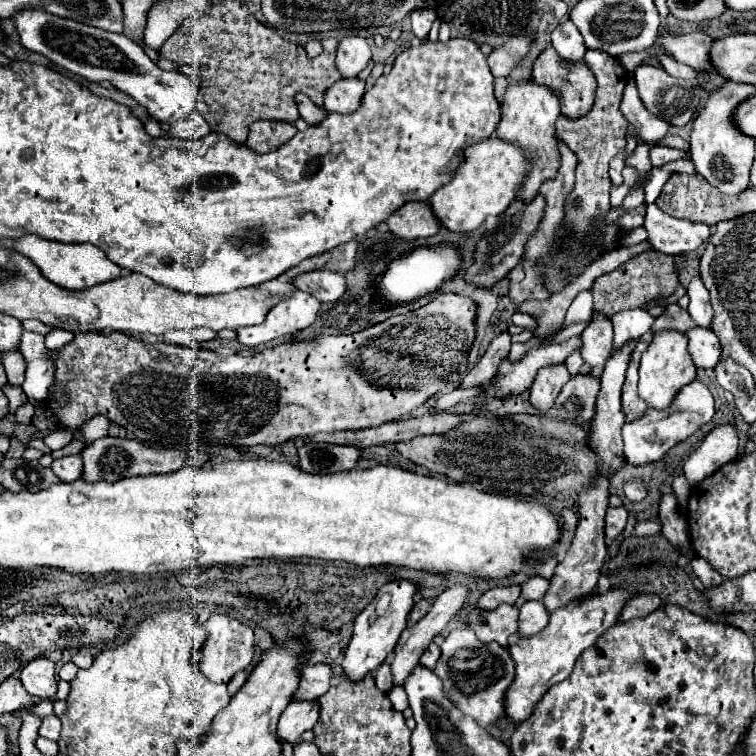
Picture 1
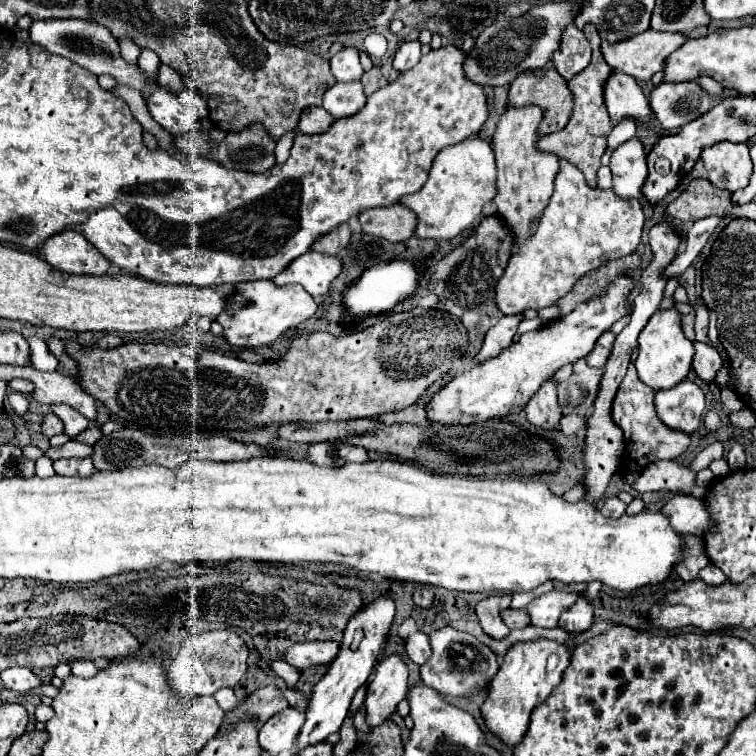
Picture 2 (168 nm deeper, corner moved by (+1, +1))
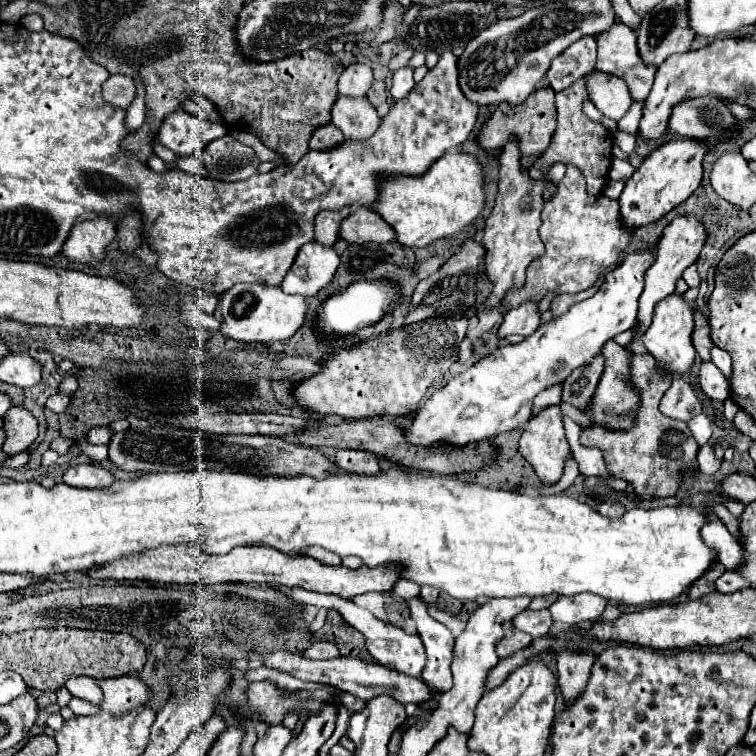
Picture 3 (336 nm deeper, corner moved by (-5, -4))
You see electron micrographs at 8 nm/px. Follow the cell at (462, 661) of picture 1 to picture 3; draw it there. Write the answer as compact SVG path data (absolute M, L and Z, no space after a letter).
M412 598L408 604L428 656L422 680L438 692L448 692L452 688L450 664L454 660L454 636L444 624L430 618L426 604L420 598Z

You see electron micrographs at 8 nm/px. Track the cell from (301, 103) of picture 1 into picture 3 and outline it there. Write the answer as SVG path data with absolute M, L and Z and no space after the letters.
M326 124L326 126L314 130L314 134L310 138L310 148L312 150L326 150L326 148L334 148L342 142L344 142L342 132L338 132L338 128L334 124Z

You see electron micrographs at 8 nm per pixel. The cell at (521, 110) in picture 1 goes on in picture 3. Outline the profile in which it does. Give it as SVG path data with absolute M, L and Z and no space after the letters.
M510 136L506 142L502 154L500 154L500 182L498 182L498 196L496 204L492 208L492 214L486 220L484 238L482 244L486 248L486 274L494 282L494 290L490 298L486 300L486 306L496 306L502 296L510 288L518 288L526 280L526 268L544 252L544 244L540 240L538 228L542 224L540 212L544 206L544 190L552 184L558 184L566 172L564 164L554 164L550 170L534 180L530 178L528 170L520 164L520 148L518 148L518 136Z

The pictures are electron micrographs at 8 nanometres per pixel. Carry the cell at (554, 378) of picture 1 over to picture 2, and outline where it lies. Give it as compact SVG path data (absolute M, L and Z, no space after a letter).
M550 379L540 387L540 391L528 401L526 405L526 419L534 427L546 429L546 431L556 431L560 429L560 417L562 409L556 401L556 383Z

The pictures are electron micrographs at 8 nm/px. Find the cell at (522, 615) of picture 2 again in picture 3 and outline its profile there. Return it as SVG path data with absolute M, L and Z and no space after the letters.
M524 610L520 612L514 620L512 620L514 628L530 634L532 638L538 638L538 636L546 636L550 626L552 626L552 618L550 618L550 612L548 610L538 610L538 612L532 612L532 610Z

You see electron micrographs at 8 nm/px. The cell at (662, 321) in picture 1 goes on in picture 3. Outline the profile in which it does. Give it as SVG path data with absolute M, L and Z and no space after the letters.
M696 312L694 314L694 332L692 332L692 344L698 352L698 356L702 360L710 360L710 326L708 326L708 320L702 312Z

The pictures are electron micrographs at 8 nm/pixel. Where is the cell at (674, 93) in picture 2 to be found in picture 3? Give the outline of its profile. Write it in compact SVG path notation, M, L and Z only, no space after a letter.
M690 98L672 108L668 126L684 138L710 138L730 132L736 118L724 100L718 98Z

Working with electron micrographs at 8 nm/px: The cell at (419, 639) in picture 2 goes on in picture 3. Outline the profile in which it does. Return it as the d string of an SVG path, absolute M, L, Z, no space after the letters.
M276 586L278 590L290 594L296 602L300 604L310 604L310 606L316 606L316 608L334 608L336 612L342 614L342 618L358 628L364 636L366 636L366 648L368 652L386 668L394 668L398 672L404 672L404 674L410 674L410 676L420 676L422 674L422 668L426 666L426 652L422 648L422 640L418 634L406 634L402 628L398 626L392 626L388 622L382 622L378 620L376 616L372 616L368 610L364 608L358 608L352 600L344 600L344 598L336 598L336 596L324 596L324 594L312 594L312 592L306 592L306 590L298 590L298 588L286 588L286 586Z

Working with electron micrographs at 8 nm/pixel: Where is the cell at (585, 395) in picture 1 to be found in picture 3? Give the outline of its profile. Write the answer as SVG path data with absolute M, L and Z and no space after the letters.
M596 356L590 364L576 368L566 380L564 380L564 392L562 400L580 408L580 410L590 410L592 396L596 392L598 380L604 372L604 356Z

